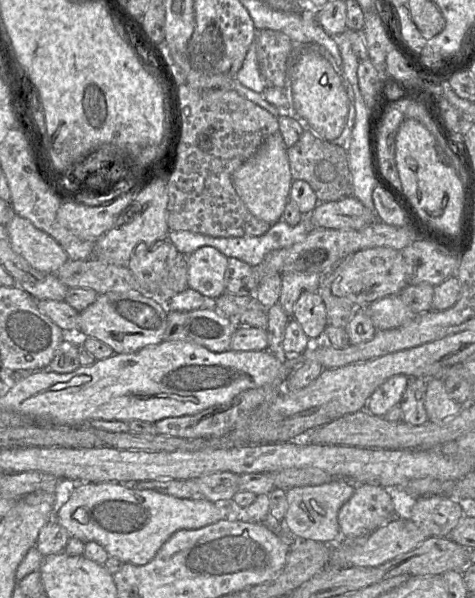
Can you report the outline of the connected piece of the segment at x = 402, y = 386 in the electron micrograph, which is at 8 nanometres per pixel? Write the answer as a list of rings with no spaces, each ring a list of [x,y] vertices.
[[[403,374],[394,375],[381,384],[369,398],[365,410],[376,416],[385,416],[394,406],[399,405],[410,378]]]

